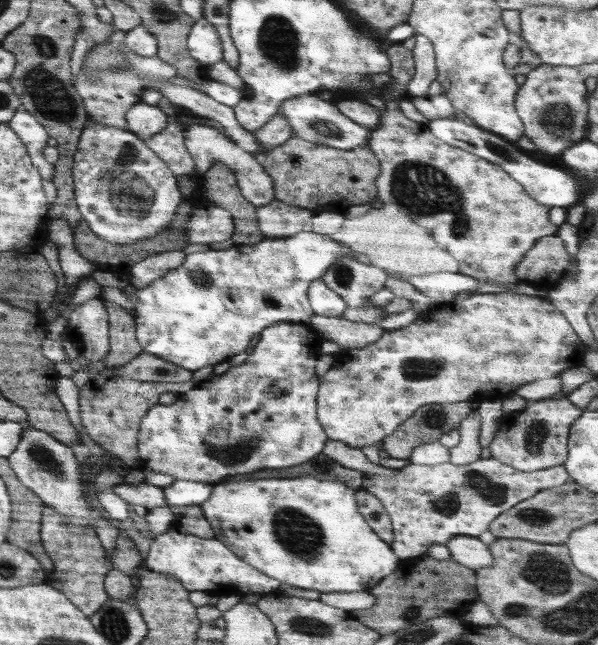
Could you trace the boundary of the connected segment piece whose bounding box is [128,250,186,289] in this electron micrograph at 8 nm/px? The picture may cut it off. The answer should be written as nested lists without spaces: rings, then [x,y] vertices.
[[[171,251],[148,256],[145,260],[132,266],[129,281],[136,289],[145,287],[168,271],[175,269],[183,262],[186,254],[183,251]]]

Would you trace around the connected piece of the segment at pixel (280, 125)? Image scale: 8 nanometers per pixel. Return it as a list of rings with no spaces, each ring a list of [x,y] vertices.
[[[278,111],[272,118],[254,131],[254,137],[260,141],[260,150],[252,152],[256,160],[261,160],[266,152],[284,144],[293,137],[292,125]]]

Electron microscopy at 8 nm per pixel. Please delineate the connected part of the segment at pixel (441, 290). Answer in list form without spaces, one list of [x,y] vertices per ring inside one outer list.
[[[438,272],[438,274],[421,274],[410,282],[418,287],[422,293],[436,300],[455,300],[458,294],[460,297],[466,295],[467,290],[474,290],[482,284],[475,278],[468,278],[464,274],[450,274],[450,272]]]

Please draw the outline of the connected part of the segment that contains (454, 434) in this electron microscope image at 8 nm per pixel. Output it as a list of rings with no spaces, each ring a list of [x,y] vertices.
[[[468,414],[458,429],[442,434],[439,442],[449,448],[449,462],[456,466],[466,466],[481,459],[483,449],[478,441],[480,436],[480,414]]]

